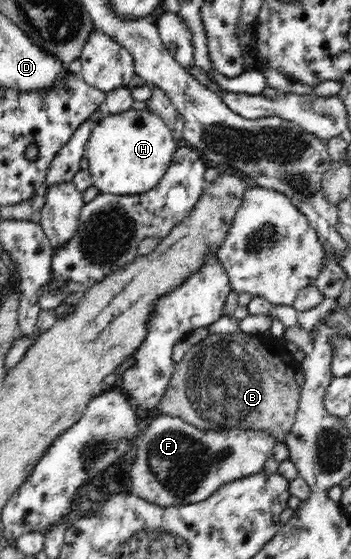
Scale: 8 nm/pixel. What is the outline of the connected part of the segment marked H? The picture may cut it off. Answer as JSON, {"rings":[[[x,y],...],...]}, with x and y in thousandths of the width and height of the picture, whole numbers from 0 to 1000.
{"rings":[[[370,195],[342,204],[302,204],[274,220],[274,227],[256,238],[236,281],[251,283],[259,320],[282,345],[342,351],[399,347],[433,340],[456,326],[456,318],[476,311],[501,272],[501,254],[504,249],[493,245],[476,220],[447,204],[422,195]]]}

